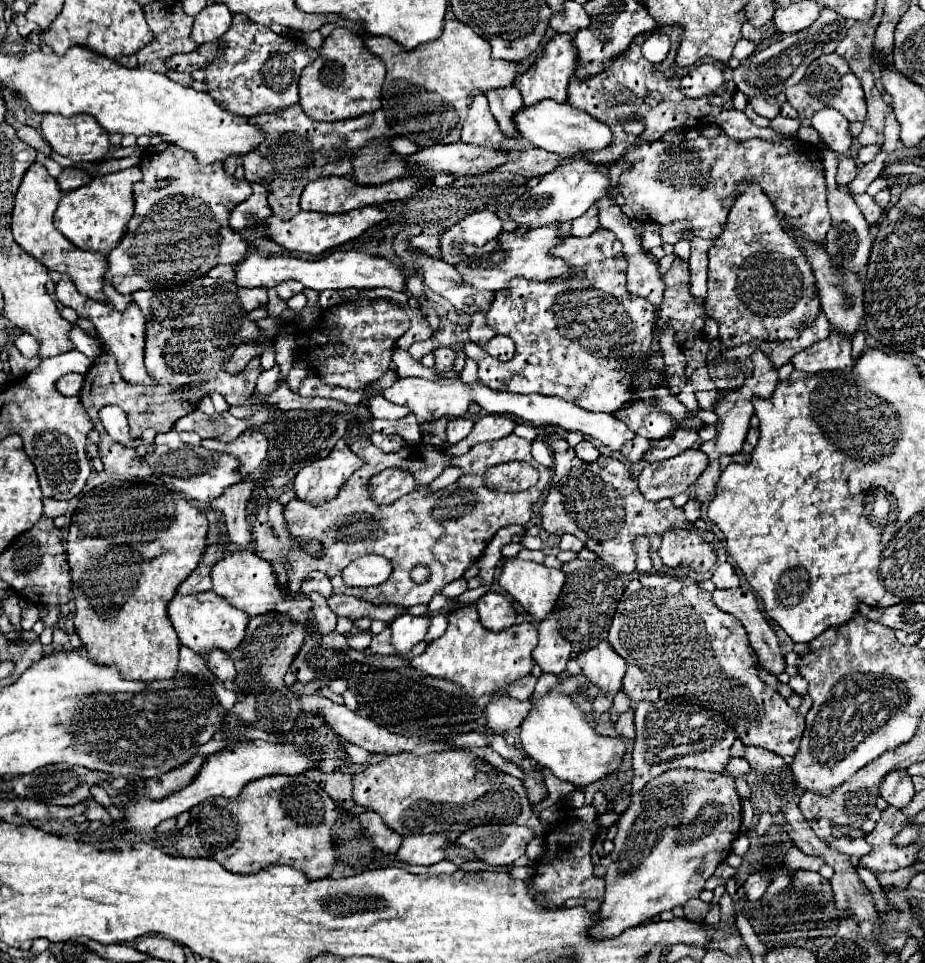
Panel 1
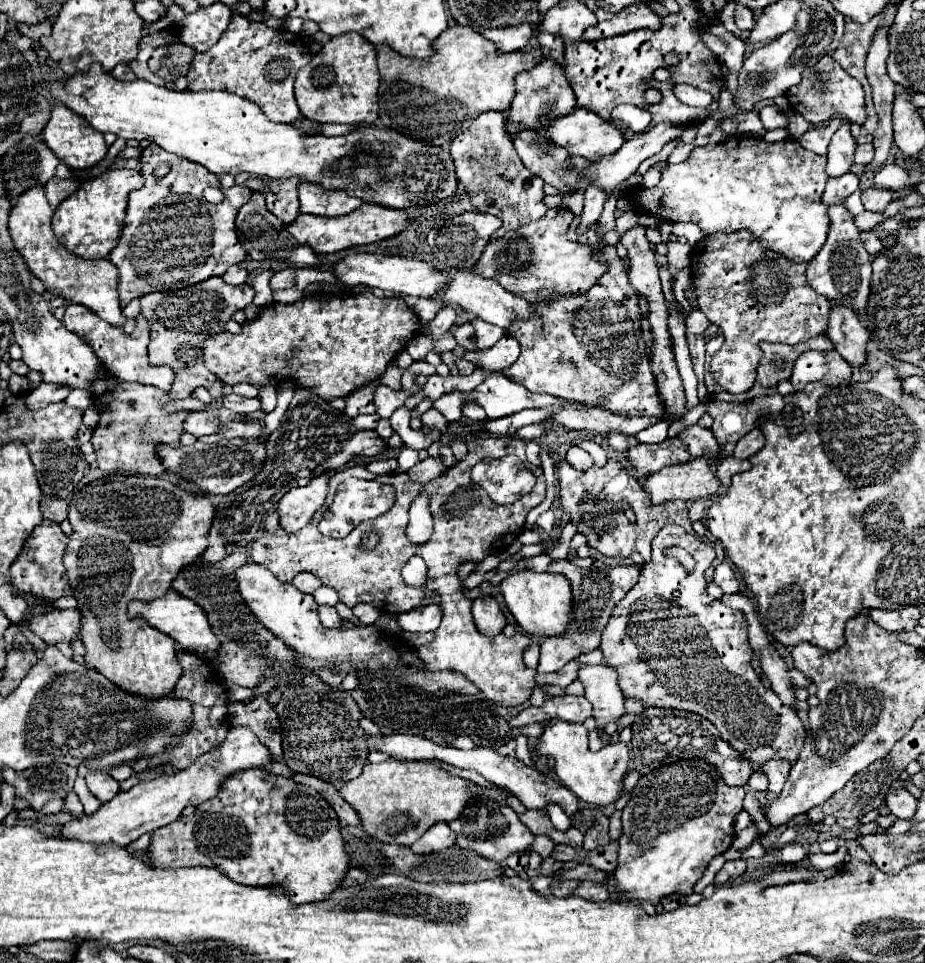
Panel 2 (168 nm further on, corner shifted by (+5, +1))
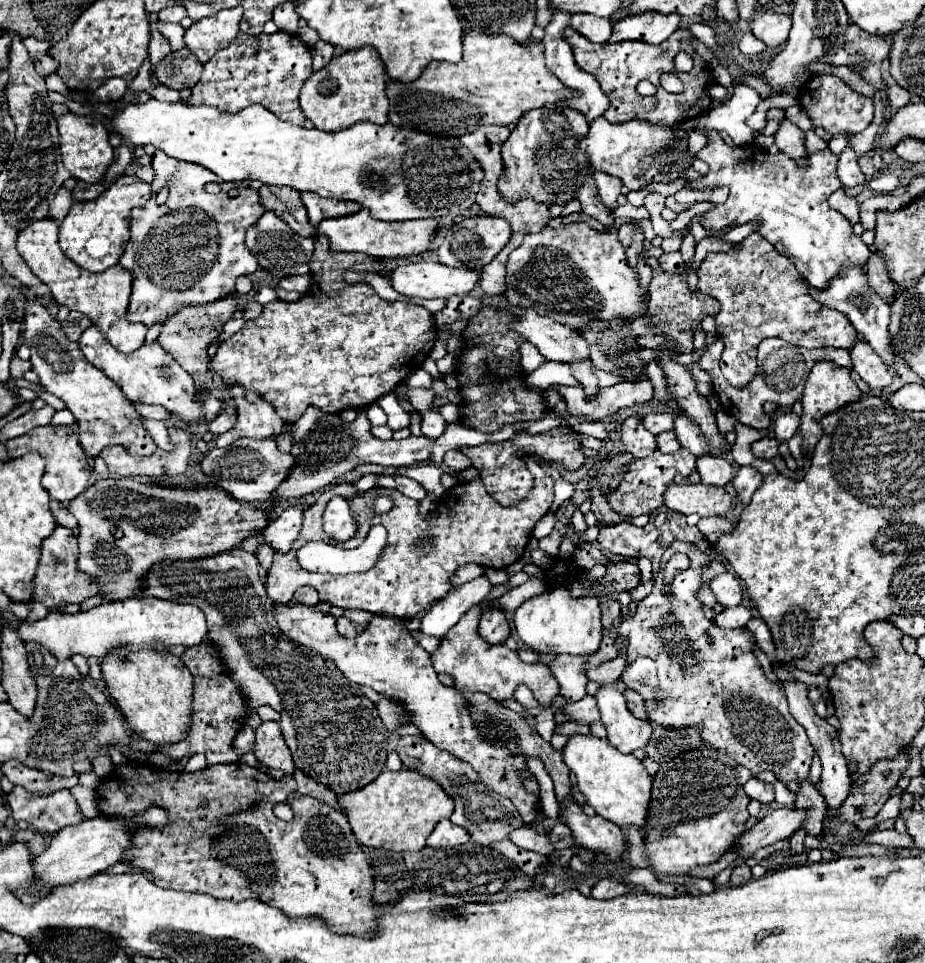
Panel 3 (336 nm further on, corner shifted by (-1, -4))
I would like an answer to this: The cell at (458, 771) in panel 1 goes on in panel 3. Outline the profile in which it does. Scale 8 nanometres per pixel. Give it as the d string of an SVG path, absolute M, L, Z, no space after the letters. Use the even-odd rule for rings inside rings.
M384 768L374 782L338 796L338 802L346 808L348 822L360 844L394 852L422 850L434 826L454 812L452 798L436 780L406 768L398 772Z

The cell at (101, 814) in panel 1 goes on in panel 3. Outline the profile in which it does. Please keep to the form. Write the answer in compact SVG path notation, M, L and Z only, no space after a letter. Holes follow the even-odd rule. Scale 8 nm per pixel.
M14 786L6 796L14 820L26 820L38 832L56 832L64 826L78 826L84 816L68 790L58 790L48 796L30 794L22 786Z

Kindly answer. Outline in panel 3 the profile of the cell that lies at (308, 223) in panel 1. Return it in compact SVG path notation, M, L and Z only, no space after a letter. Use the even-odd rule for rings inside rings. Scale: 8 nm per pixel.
M366 208L356 214L322 220L316 228L316 234L322 234L330 240L330 250L336 252L362 252L376 258L396 258L396 256L414 256L430 248L434 232L438 228L436 220L404 220L404 222L384 222L374 220Z

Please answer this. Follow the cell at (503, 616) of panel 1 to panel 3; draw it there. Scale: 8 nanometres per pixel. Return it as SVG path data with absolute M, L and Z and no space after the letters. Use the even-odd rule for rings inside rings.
M488 606L482 612L478 634L488 642L488 644L504 644L506 638L510 636L510 624L504 616L504 612L496 606Z

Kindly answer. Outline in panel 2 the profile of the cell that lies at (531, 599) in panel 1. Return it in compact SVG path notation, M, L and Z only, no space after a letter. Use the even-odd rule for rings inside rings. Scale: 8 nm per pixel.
M524 569L504 579L500 589L508 611L514 615L524 633L536 637L556 637L568 631L568 625L572 623L572 589L566 575L534 573Z

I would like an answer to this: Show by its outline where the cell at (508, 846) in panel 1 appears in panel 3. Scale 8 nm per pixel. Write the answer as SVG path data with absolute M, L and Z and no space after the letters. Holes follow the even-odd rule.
M402 736L396 750L406 768L416 768L420 774L426 774L426 776L438 780L440 786L444 786L444 790L452 796L452 800L456 804L456 810L450 816L452 824L466 828L466 832L470 834L474 844L492 846L492 844L508 838L512 830L526 826L522 822L522 816L518 814L518 810L514 808L514 804L510 800L498 796L494 790L486 788L480 782L478 774L472 770L472 766L458 760L450 752L438 750L432 742L420 738L420 736Z

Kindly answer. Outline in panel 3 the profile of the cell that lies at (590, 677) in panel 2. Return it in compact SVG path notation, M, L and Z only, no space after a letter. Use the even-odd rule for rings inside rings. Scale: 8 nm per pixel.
M606 682L596 692L596 702L602 714L602 724L608 732L608 742L622 754L630 754L636 748L646 746L652 736L652 726L648 720L638 720L630 714L624 694Z

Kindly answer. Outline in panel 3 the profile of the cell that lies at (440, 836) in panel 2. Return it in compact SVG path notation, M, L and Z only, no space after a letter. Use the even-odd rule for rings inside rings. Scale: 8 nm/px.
M442 820L438 822L438 826L434 828L434 832L428 836L426 846L436 848L436 850L444 850L444 848L454 848L454 846L462 846L470 840L470 836L466 834L466 830L462 830L460 826L454 826L450 820Z

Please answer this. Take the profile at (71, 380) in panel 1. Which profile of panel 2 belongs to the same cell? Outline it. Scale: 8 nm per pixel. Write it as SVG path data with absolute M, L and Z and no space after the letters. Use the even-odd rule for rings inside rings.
M40 383L34 391L30 391L26 395L26 403L30 409L42 409L50 403L58 403L58 401L64 401L66 395L70 393L68 387L62 387L62 385L52 385L52 383Z

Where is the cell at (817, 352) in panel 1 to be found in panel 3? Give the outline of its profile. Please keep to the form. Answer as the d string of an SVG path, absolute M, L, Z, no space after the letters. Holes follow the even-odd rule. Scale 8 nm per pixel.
M816 362L806 378L806 386L804 386L804 394L802 394L802 406L804 406L804 412L802 412L802 422L800 422L800 432L804 434L804 444L802 444L802 452L806 454L812 454L818 438L822 436L822 426L820 426L820 420L822 420L822 414L828 414L830 410L836 410L840 406L844 406L846 402L852 402L852 400L858 400L860 398L860 390L856 386L856 382L852 380L850 376L850 370L848 368L842 368L834 362Z

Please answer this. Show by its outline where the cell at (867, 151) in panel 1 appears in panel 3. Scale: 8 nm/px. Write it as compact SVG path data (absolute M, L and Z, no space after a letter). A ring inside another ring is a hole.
M870 150L870 152L866 152L864 156L860 156L858 162L860 162L860 168L862 168L862 172L864 172L866 178L874 178L874 176L878 174L880 166L882 166L882 158L880 158L878 150Z

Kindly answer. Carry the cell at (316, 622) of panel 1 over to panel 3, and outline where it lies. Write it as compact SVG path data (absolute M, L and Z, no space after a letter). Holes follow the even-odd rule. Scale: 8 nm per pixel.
M340 616L336 620L336 628L338 628L338 634L346 636L346 638L354 638L358 632L356 632L356 626L346 618L346 616Z

